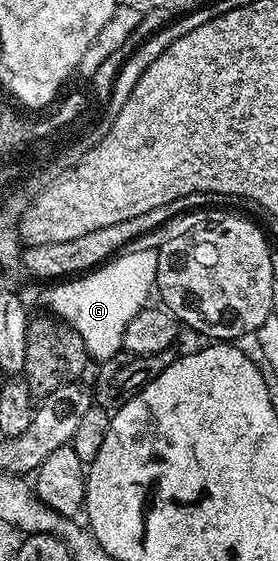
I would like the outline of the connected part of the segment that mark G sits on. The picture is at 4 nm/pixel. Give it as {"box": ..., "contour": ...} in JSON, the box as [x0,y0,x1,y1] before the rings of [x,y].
{"box":[45,249,157,361],"contour":[[[129,249],[124,253],[118,253],[113,256],[112,259],[104,262],[99,267],[93,268],[91,271],[86,271],[76,277],[66,278],[64,281],[57,281],[52,284],[53,287],[45,295],[45,303],[50,312],[56,318],[60,319],[63,323],[70,323],[75,329],[75,333],[79,333],[79,337],[83,337],[83,345],[87,345],[89,350],[90,360],[93,361],[104,361],[107,359],[118,358],[119,352],[122,350],[123,344],[125,342],[125,330],[127,325],[131,325],[131,317],[135,317],[139,312],[145,308],[145,306],[150,302],[149,294],[152,296],[155,291],[155,284],[157,282],[157,253],[156,250],[150,249],[150,251],[133,251],[137,249]]]}

